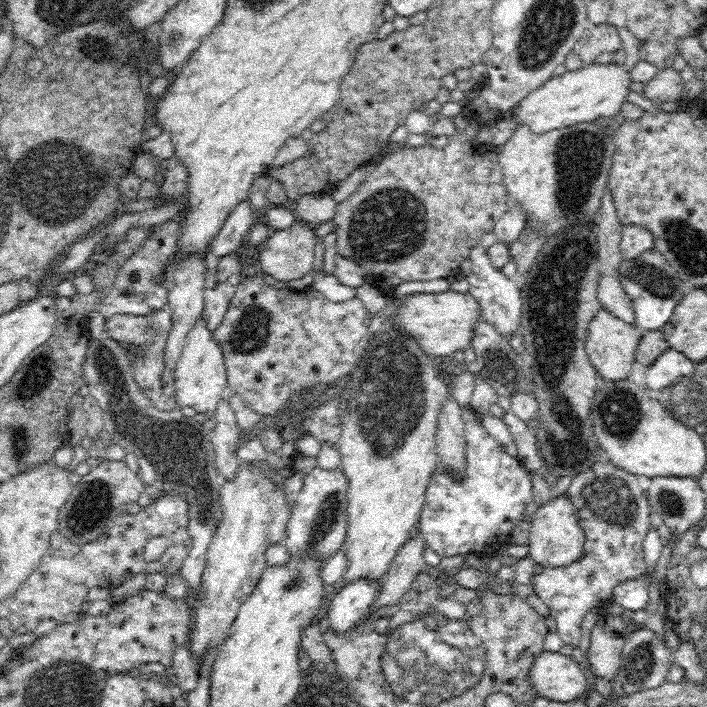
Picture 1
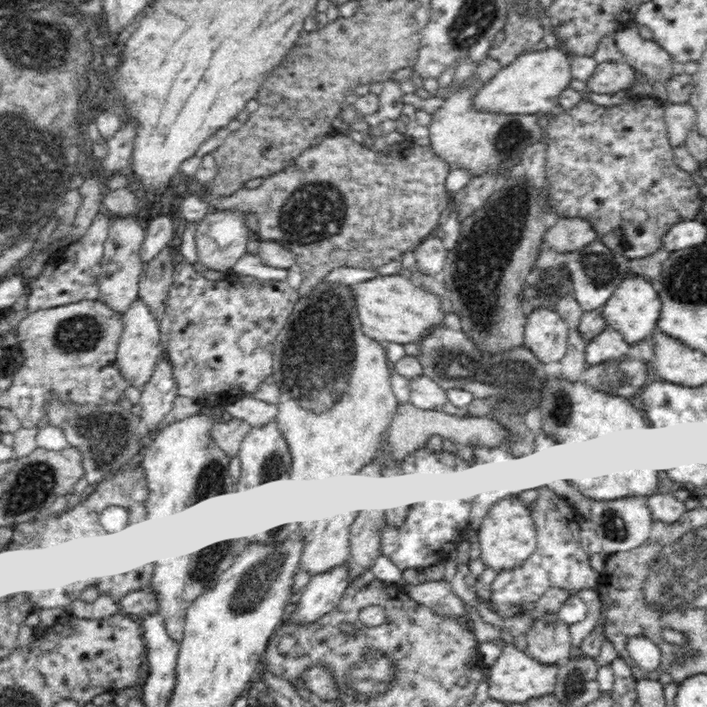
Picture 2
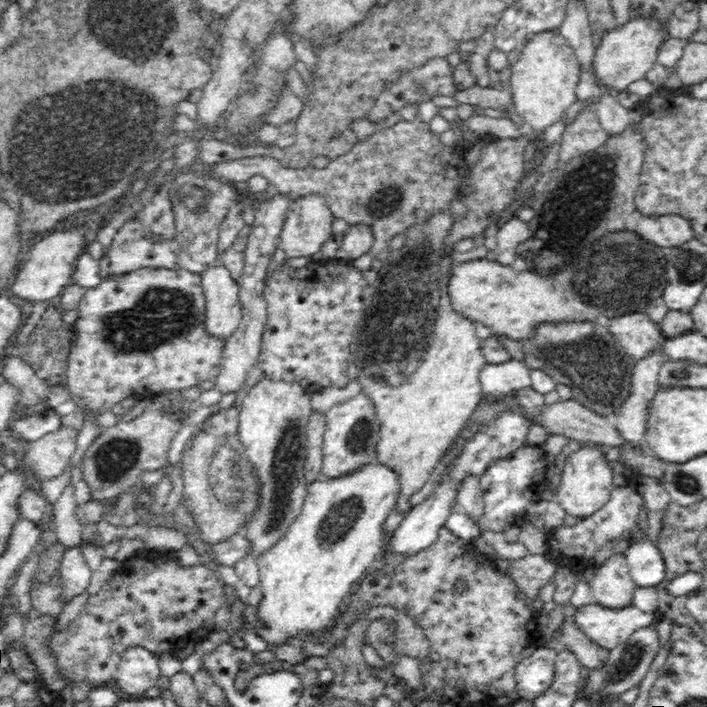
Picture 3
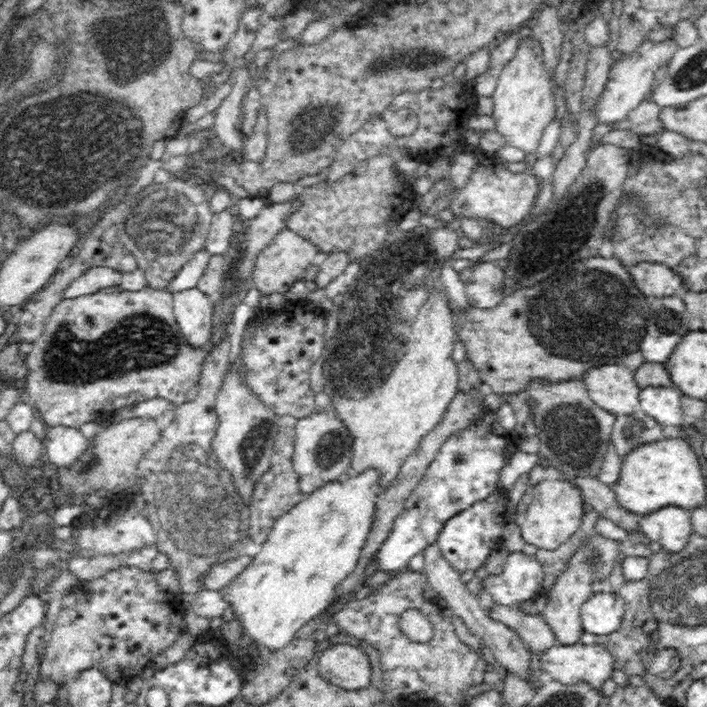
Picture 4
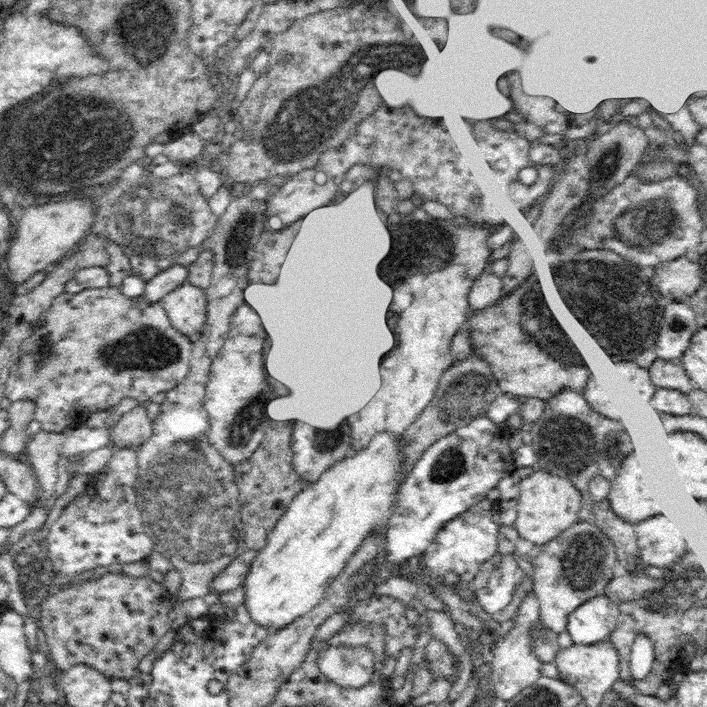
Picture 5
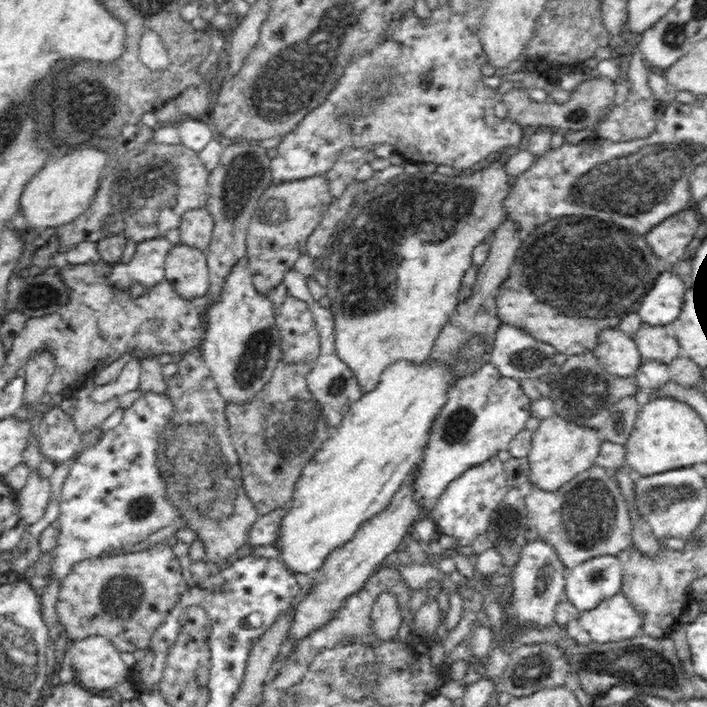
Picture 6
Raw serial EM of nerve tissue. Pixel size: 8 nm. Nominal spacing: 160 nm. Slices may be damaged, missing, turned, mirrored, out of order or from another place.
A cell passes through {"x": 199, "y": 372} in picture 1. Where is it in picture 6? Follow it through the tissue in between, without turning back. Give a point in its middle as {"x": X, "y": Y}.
{"x": 187, "y": 269}

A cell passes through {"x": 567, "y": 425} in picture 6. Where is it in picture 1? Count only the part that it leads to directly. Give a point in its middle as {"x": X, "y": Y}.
{"x": 557, "y": 539}

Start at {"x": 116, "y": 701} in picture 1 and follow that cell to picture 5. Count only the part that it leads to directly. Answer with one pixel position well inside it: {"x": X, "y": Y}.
{"x": 86, "y": 690}

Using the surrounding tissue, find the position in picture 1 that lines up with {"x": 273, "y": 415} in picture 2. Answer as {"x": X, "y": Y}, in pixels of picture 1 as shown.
{"x": 343, "y": 431}

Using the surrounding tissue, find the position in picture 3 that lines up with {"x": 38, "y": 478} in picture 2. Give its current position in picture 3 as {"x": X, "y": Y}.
{"x": 116, "y": 466}

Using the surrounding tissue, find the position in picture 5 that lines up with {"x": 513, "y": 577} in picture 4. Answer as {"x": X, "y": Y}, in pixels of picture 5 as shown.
{"x": 505, "y": 581}

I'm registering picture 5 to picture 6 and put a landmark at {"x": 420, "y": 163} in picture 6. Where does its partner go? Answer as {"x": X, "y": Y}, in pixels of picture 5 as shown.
{"x": 430, "y": 197}

